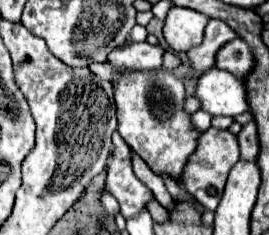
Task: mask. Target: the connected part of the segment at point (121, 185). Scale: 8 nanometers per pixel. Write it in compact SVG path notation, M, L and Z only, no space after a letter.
M117 132L113 134L113 154L107 162L107 180L103 192L111 192L119 200L121 214L125 218L143 212L145 202L153 200L151 190L133 174L129 146Z

